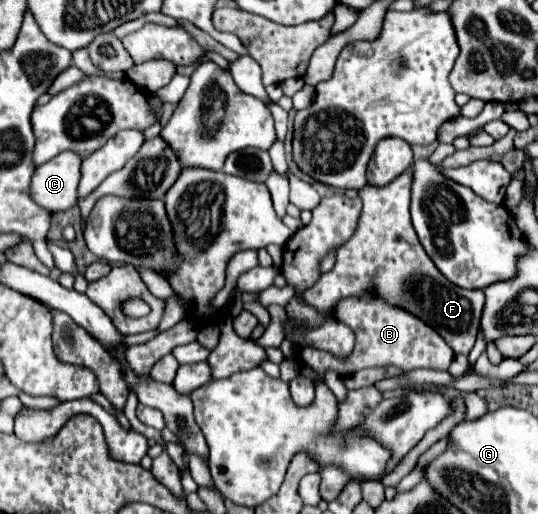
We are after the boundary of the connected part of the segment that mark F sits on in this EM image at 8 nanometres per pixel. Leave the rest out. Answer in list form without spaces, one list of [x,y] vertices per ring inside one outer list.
[[[410,166],[396,180],[386,186],[364,186],[358,194],[362,198],[362,214],[358,220],[358,228],[352,238],[342,244],[336,252],[336,264],[330,272],[322,274],[318,282],[302,292],[302,300],[316,308],[326,320],[316,330],[300,330],[292,318],[286,322],[286,340],[296,346],[310,346],[318,350],[326,350],[338,358],[344,358],[354,348],[354,332],[350,326],[338,322],[334,318],[334,306],[352,296],[362,296],[366,292],[378,292],[390,306],[398,306],[422,322],[430,324],[454,350],[454,354],[464,354],[472,350],[478,336],[478,320],[482,316],[484,292],[466,292],[464,288],[454,288],[436,268],[434,262],[426,256],[422,244],[410,222],[410,186],[412,186]]]

